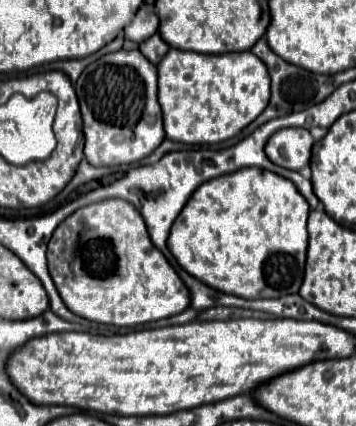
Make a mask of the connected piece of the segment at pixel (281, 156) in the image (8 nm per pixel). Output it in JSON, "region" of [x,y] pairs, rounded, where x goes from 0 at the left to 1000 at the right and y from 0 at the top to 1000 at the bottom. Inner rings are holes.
{"region":[[[809,298],[809,303],[775,308],[753,326],[742,359],[764,383],[798,397],[843,401],[871,378],[876,340],[882,340],[882,326],[860,303]]]}

